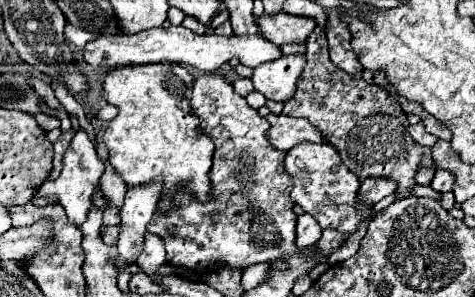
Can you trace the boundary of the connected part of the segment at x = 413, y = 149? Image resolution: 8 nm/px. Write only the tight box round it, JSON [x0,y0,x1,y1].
[284,26,436,200]

